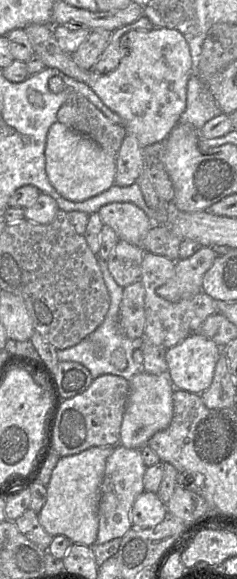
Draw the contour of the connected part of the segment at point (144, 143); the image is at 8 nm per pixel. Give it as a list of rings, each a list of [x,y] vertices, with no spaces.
[[[31,24],[24,28],[34,53],[40,55],[46,67],[59,69],[67,76],[86,83],[101,101],[124,121],[127,134],[133,135],[143,148],[161,142],[179,123],[186,108],[187,84],[194,65],[189,44],[176,28],[133,30],[123,35],[120,45],[124,57],[118,67],[106,74],[80,68],[60,47],[51,25]]]

